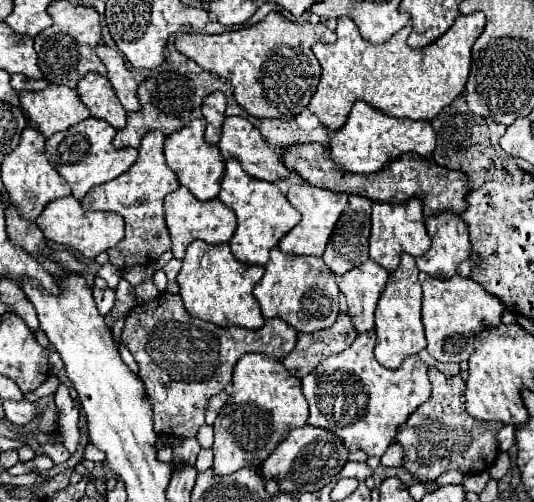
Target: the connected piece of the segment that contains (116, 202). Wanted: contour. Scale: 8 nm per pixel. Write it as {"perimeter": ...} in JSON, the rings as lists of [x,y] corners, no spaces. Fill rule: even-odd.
{"perimeter":[[[161,131],[147,133],[139,147],[139,159],[129,167],[129,171],[125,171],[113,181],[91,187],[89,193],[81,201],[85,209],[115,211],[123,215],[125,237],[109,253],[111,265],[119,269],[133,267],[133,265],[149,265],[157,261],[163,251],[171,249],[171,239],[169,239],[169,231],[165,225],[165,213],[163,213],[163,199],[167,193],[173,193],[179,189],[179,181],[173,169],[169,169],[165,161],[163,141],[165,141],[165,135]]]}

